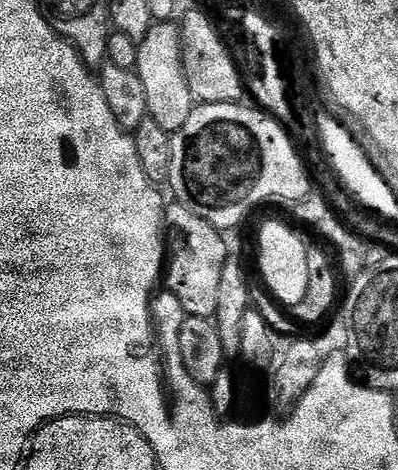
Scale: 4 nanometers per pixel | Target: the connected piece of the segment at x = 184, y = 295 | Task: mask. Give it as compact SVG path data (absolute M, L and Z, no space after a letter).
M176 206L173 210L171 207L166 214L166 290L175 296L178 304L182 304L187 317L215 319L222 270L226 268L230 247L224 243L225 235L214 224L207 222L203 213L188 206Z

